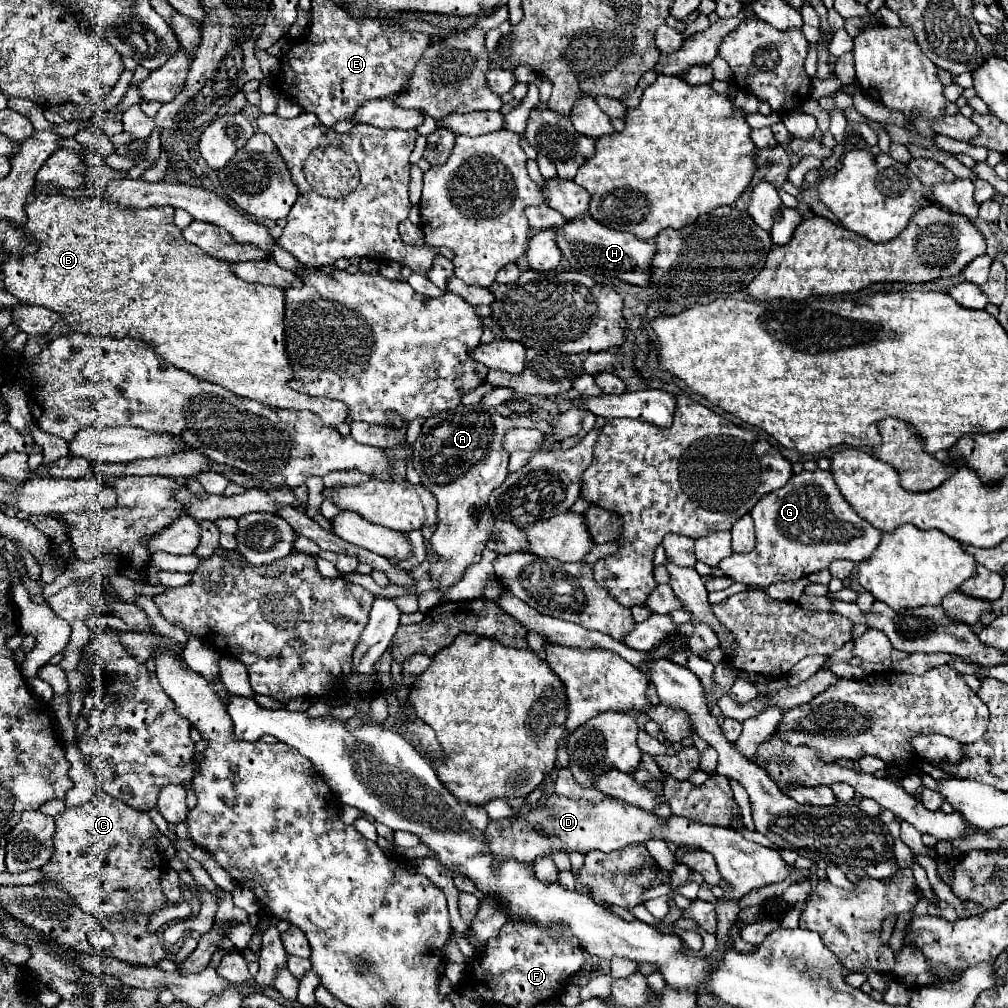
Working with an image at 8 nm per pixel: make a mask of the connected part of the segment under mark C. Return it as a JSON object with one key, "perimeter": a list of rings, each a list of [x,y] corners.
{"perimeter":[[[98,791],[92,799],[82,805],[66,807],[60,815],[56,815],[56,837],[54,837],[54,853],[52,859],[40,869],[42,875],[58,885],[62,891],[74,899],[74,903],[84,911],[98,919],[130,919],[132,915],[152,915],[162,909],[168,901],[162,893],[162,873],[168,867],[164,855],[160,855],[156,845],[158,827],[144,811],[134,811],[120,799],[112,799],[106,791]]]}

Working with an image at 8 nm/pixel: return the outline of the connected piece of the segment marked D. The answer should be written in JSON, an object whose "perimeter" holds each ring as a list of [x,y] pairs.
{"perimeter":[[[550,793],[546,795],[546,801],[542,807],[530,809],[530,813],[526,815],[516,815],[512,823],[510,819],[490,821],[482,833],[484,833],[486,845],[494,853],[494,859],[496,859],[494,867],[498,867],[498,863],[504,863],[506,859],[514,859],[518,863],[526,863],[528,867],[532,867],[538,857],[546,857],[552,851],[562,851],[562,853],[576,851],[582,855],[590,851],[610,853],[632,843],[646,843],[648,839],[668,839],[676,845],[688,845],[688,847],[698,847],[702,851],[708,851],[710,855],[714,855],[716,867],[722,879],[728,883],[728,891],[716,903],[718,947],[710,955],[722,955],[722,951],[728,951],[726,945],[730,941],[730,929],[734,927],[740,913],[738,901],[756,887],[784,881],[792,871],[792,867],[782,861],[776,849],[746,841],[738,831],[730,827],[706,825],[706,823],[698,823],[678,815],[670,815],[668,819],[662,819],[652,811],[642,811],[640,807],[634,807],[626,801],[612,799],[612,797],[602,799],[598,803],[590,803],[586,799],[568,799],[568,797]]]}

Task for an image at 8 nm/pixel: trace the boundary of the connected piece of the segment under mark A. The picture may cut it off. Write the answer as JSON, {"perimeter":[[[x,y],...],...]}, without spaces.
{"perimeter":[[[482,403],[464,407],[458,405],[454,411],[442,411],[422,423],[422,431],[418,441],[414,443],[414,469],[418,471],[422,485],[436,497],[438,501],[438,525],[434,535],[430,537],[430,553],[434,561],[430,561],[430,577],[438,581],[438,593],[444,593],[448,587],[456,585],[462,577],[466,567],[480,561],[480,553],[486,547],[494,517],[488,507],[488,497],[508,475],[508,453],[502,449],[502,437],[508,429],[514,427],[532,427],[530,417],[504,417],[494,407],[484,407]]]}

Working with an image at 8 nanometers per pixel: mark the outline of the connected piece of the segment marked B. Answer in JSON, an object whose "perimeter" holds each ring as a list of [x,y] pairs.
{"perimeter":[[[38,195],[26,205],[28,225],[24,227],[26,239],[40,243],[36,253],[10,255],[2,265],[4,287],[16,299],[28,305],[40,305],[60,315],[50,335],[36,335],[42,343],[72,333],[94,337],[132,337],[150,345],[164,361],[174,367],[196,375],[198,379],[218,383],[224,389],[254,399],[272,407],[308,409],[320,415],[322,423],[336,427],[348,419],[346,407],[340,401],[326,397],[308,397],[290,389],[288,379],[292,367],[284,347],[284,291],[258,283],[246,283],[230,271],[230,263],[212,259],[202,249],[194,247],[182,237],[174,225],[172,207],[126,209],[106,199],[82,197],[72,199],[66,195]]]}

